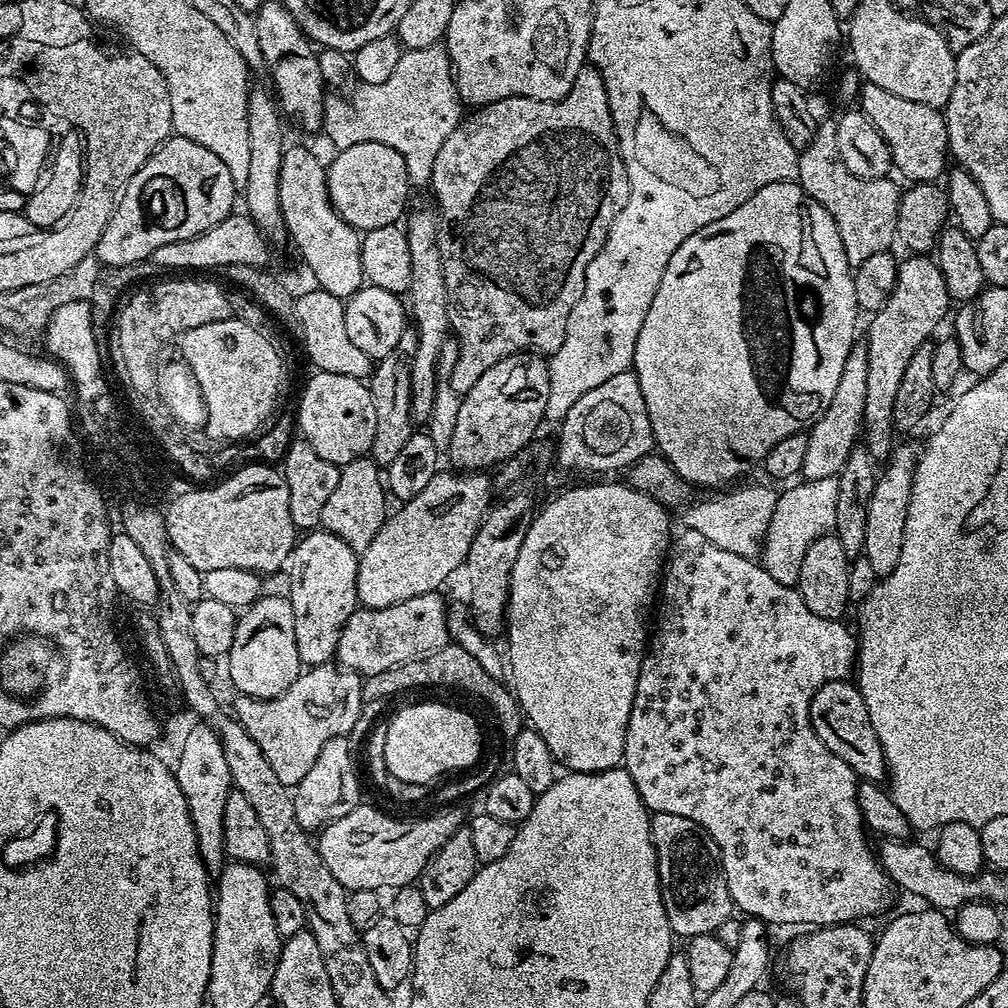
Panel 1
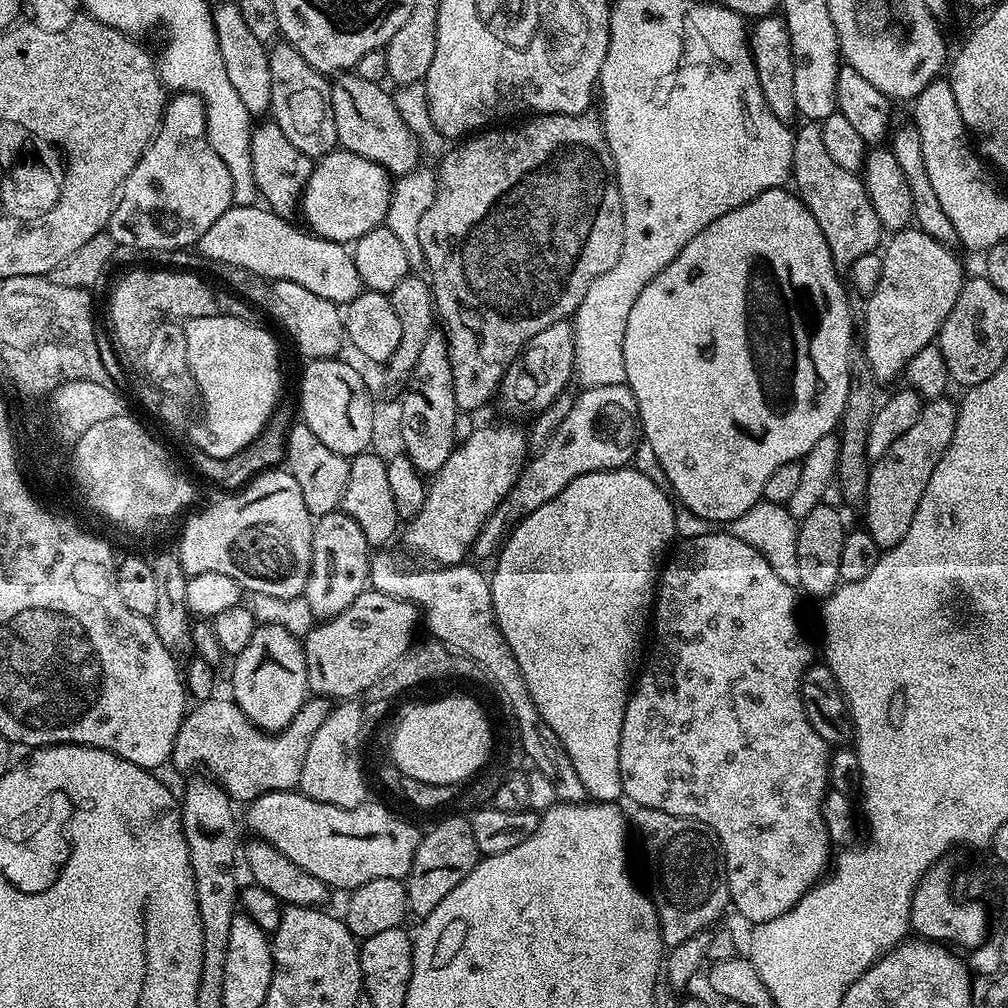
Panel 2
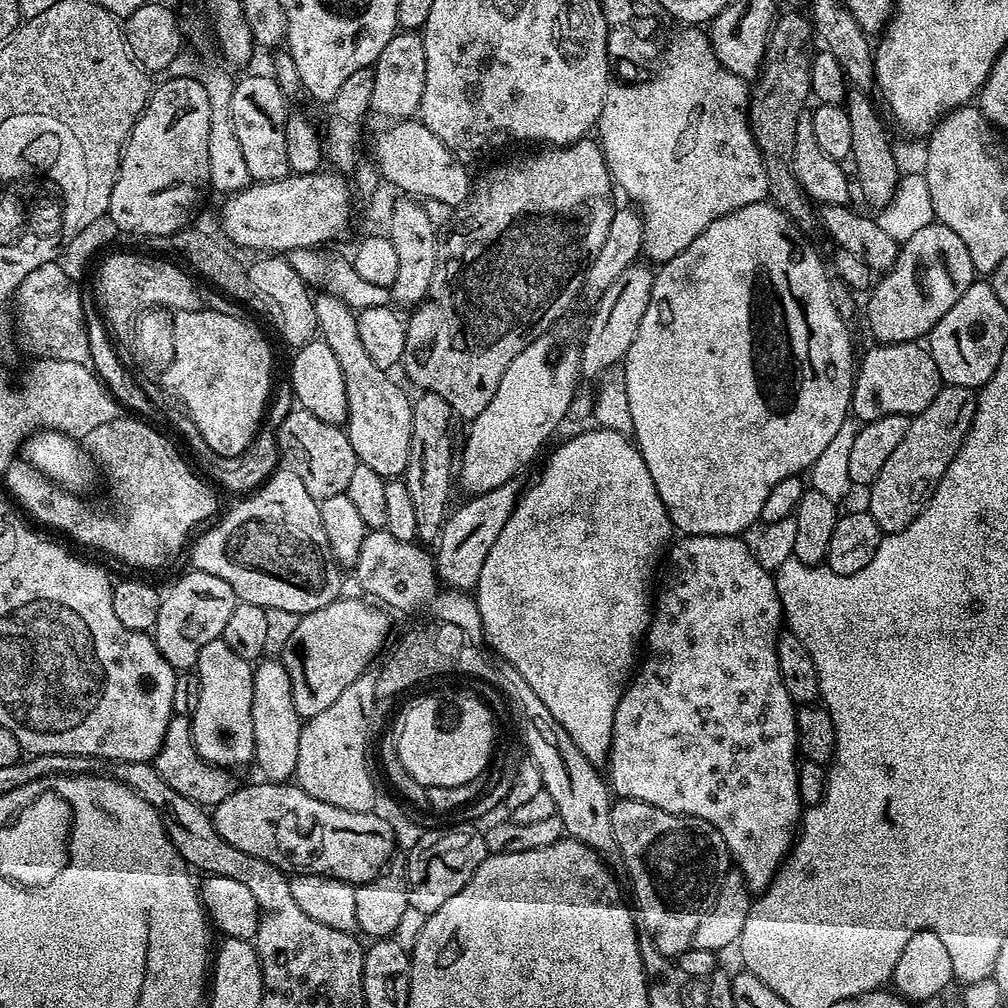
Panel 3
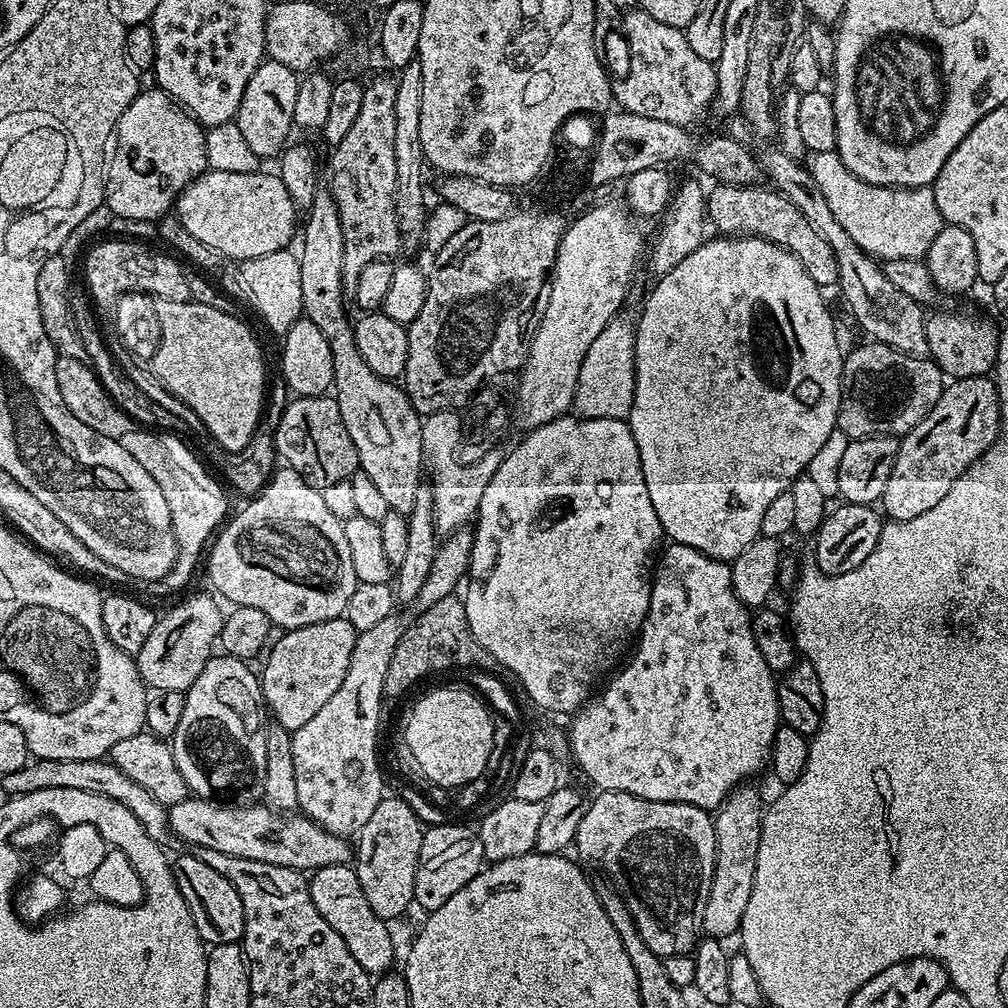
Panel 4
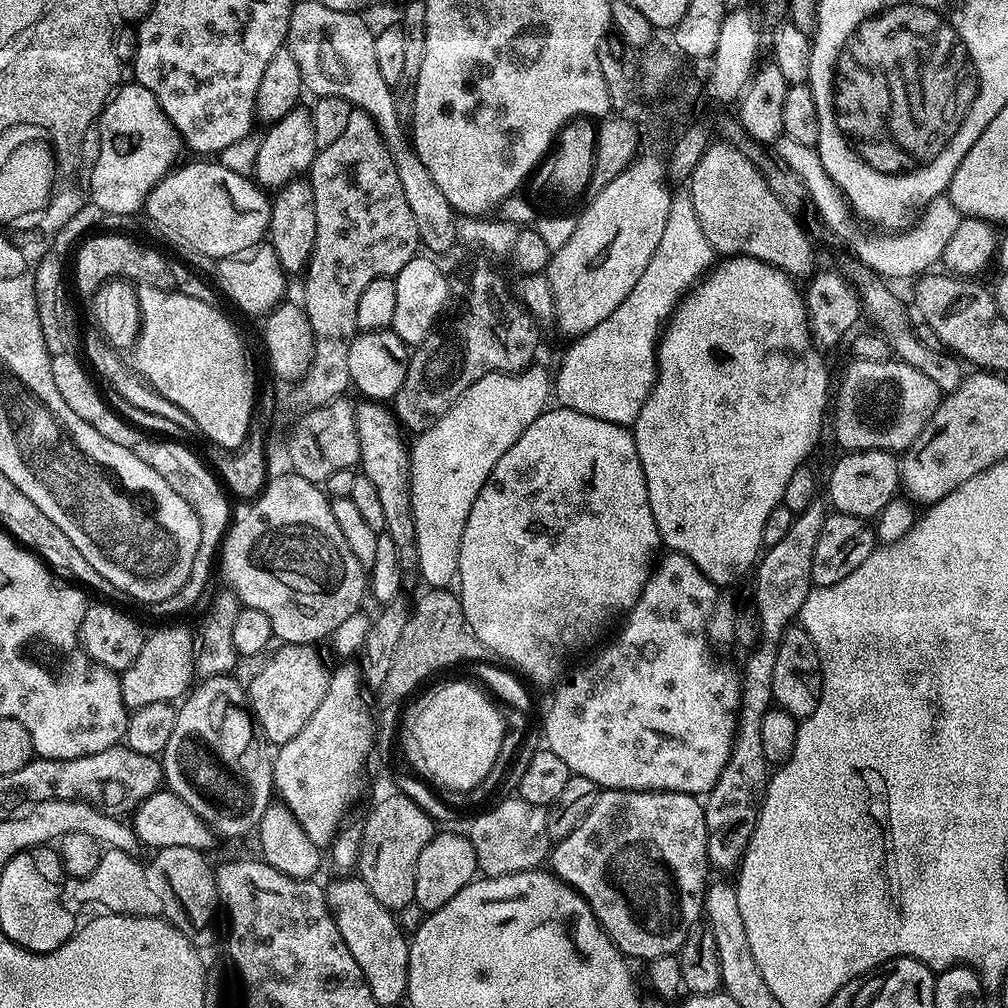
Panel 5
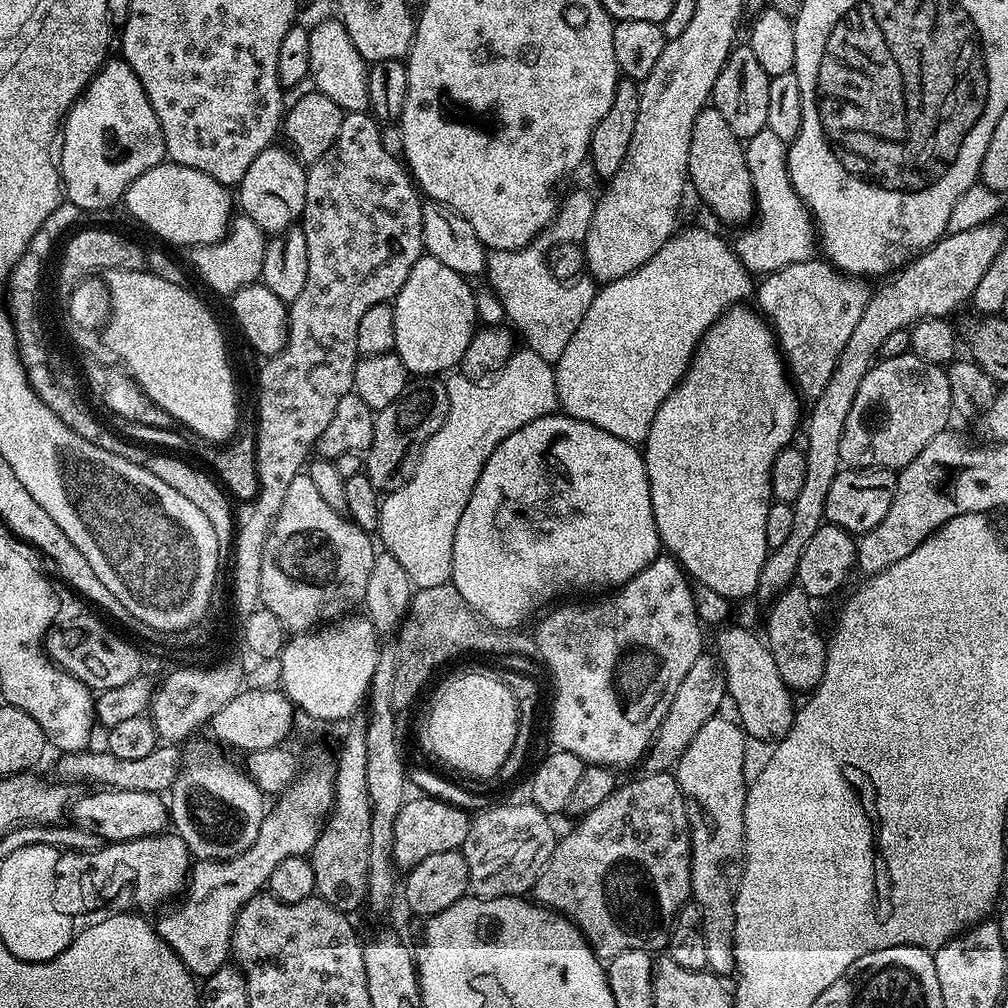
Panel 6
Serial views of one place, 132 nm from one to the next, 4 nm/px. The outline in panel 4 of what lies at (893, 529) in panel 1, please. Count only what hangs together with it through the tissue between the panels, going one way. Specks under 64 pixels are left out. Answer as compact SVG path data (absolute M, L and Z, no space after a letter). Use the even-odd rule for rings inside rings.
M986 375L949 381L930 414L901 437L894 469L880 499L885 517L900 523L930 510L999 436L1000 403L995 379Z

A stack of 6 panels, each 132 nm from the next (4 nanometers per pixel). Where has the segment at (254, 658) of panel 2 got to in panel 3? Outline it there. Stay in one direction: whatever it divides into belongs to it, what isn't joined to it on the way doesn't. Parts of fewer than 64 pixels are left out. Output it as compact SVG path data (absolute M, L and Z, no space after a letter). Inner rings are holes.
M264 658L252 669L252 681L254 682L254 702L252 703L252 717L254 718L254 757L255 767L260 767L260 772L265 781L273 784L283 784L291 781L296 775L298 766L298 738L302 727L302 718L298 710L294 710L294 698L290 686L290 674L284 669L279 659L268 660Z

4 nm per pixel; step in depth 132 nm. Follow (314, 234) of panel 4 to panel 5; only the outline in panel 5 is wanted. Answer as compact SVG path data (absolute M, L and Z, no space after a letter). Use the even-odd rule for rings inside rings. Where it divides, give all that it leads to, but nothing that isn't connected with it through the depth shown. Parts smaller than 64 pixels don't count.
M374 402L357 409L356 429L359 434L360 470L378 489L382 511L386 519L385 533L394 541L394 548L398 551L399 570L404 575L401 589L408 593L414 589L417 591L420 586L417 576L420 571L418 546L415 537L413 508L409 498L410 456L405 444L404 446L402 444L398 432L400 428L395 415L385 408L387 408L385 405Z

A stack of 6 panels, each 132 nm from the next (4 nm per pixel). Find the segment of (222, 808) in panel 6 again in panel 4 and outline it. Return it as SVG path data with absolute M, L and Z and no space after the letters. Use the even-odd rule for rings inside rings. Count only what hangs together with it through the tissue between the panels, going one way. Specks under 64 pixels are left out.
M214 654L206 662L206 666L202 666L202 674L198 674L198 678L194 678L194 682L189 686L187 692L184 693L186 706L183 708L182 718L178 722L178 730L174 730L174 734L170 737L170 743L172 745L172 753L174 754L174 766L178 766L178 774L182 774L182 778L186 778L186 786L193 797L201 800L227 802L233 806L251 806L263 801L264 787L266 786L266 742L268 741L270 716L266 711L264 692L260 688L260 677L255 671L252 673L248 668L251 667L238 658Z

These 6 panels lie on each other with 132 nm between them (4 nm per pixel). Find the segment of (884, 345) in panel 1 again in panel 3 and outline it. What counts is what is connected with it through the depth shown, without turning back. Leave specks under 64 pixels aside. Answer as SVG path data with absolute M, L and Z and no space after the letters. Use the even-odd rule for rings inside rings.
M937 220L927 224L901 243L895 263L879 277L867 297L868 328L873 341L910 344L927 337L977 276L962 238Z

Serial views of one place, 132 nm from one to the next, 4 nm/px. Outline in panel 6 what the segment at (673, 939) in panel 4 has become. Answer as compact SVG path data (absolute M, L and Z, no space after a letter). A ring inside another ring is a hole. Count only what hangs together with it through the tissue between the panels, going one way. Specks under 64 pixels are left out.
M671 771L641 774L629 784L621 783L602 806L594 806L575 821L576 829L559 837L546 866L538 874L531 895L535 903L567 916L588 939L588 945L601 962L630 950L658 953L668 947L672 923L683 904L689 903L690 854L688 809L684 795Z

